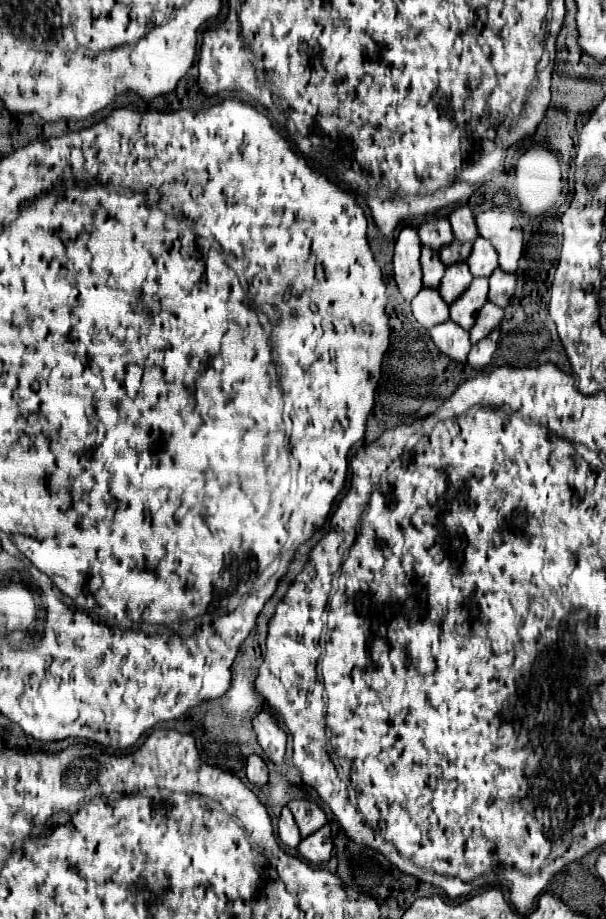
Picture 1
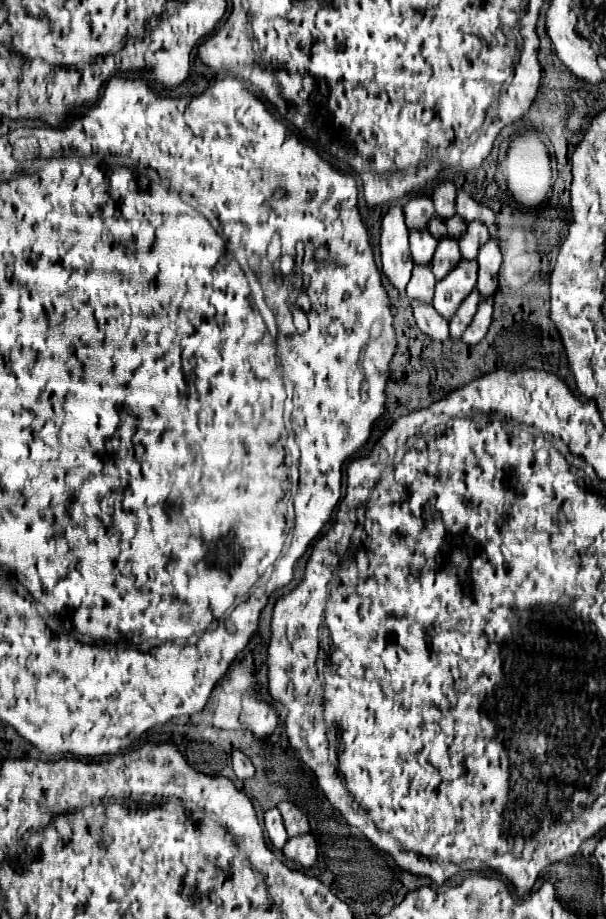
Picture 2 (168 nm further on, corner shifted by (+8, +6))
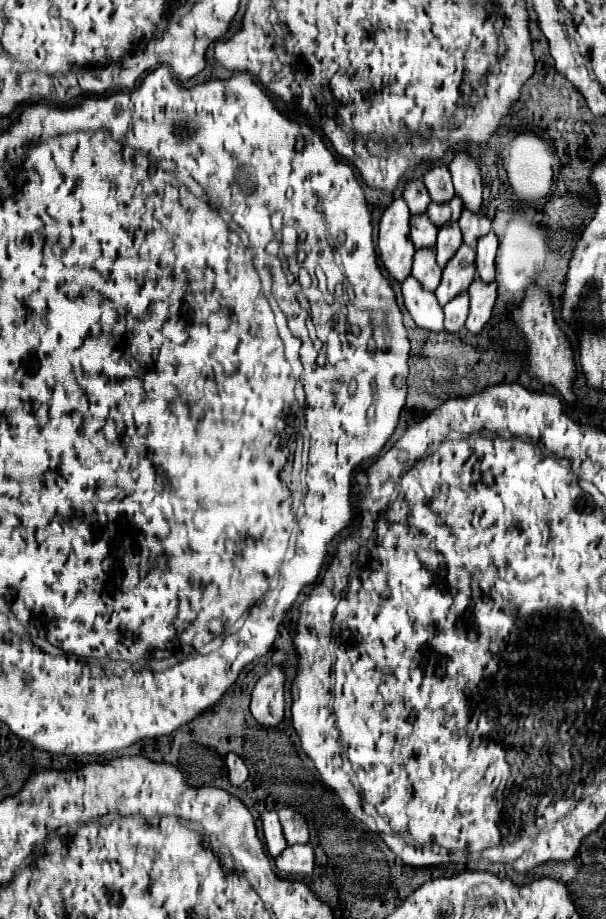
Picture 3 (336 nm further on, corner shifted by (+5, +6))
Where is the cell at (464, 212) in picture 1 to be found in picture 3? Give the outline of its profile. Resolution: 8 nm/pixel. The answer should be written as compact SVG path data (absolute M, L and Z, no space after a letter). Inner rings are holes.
M445 165L429 169L423 177L423 183L425 183L431 199L439 205L443 205L445 201L451 201L455 197L453 183L451 183L451 177L449 177L449 169Z

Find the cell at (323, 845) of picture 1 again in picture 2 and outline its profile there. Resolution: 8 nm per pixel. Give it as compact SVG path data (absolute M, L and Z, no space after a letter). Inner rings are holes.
M312 833L298 835L294 839L288 839L288 843L282 849L284 857L298 863L300 867L312 867L318 859L318 843Z

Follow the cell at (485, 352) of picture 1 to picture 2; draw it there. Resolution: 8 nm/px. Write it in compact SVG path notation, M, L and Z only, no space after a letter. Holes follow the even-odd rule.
M482 297L480 299L478 311L476 311L470 327L462 335L464 343L476 345L476 343L480 343L484 339L484 335L486 335L486 331L490 327L490 321L492 321L492 303L494 303L492 297Z

